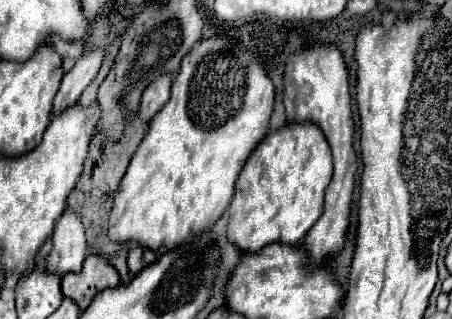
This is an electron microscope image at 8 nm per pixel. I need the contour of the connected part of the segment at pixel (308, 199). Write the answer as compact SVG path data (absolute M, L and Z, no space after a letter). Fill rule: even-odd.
M292 122L268 134L250 154L228 206L228 240L244 252L278 242L296 246L316 224L324 206L324 190L332 176L330 146L312 122Z

